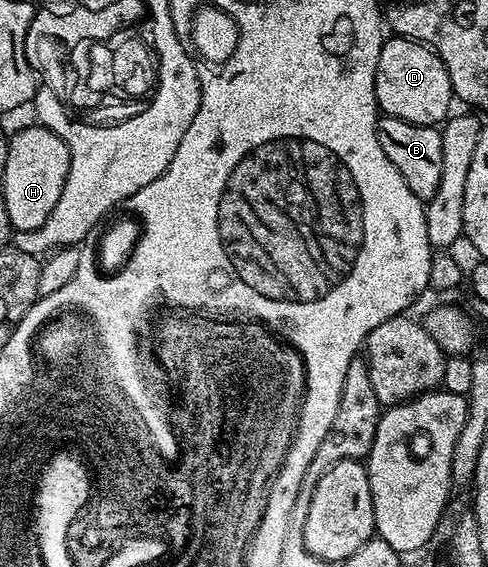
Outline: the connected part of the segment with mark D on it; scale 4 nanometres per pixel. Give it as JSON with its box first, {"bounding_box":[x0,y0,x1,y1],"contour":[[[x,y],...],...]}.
{"bounding_box":[374,37,454,126],"contour":[[[387,37],[382,44],[374,84],[385,101],[387,98],[390,102],[398,102],[398,106],[388,110],[389,117],[403,118],[417,126],[438,126],[445,123],[451,113],[454,89],[448,80],[448,68],[444,68],[440,56],[423,42]]]}

